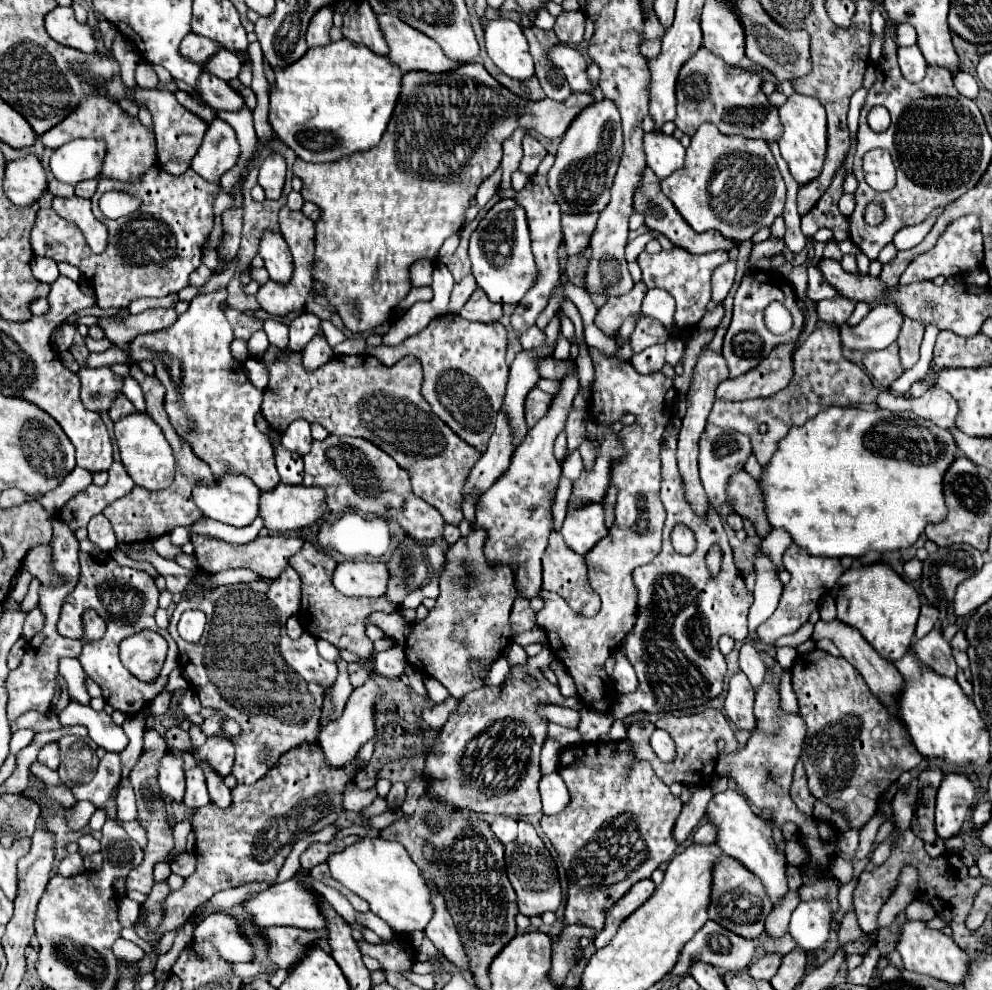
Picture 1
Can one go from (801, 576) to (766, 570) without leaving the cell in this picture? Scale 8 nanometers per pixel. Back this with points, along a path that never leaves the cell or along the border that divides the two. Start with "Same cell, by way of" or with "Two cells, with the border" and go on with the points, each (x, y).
Two cells, with the border (756, 631), (758, 626), (766, 622), (776, 611), (783, 592), (783, 586)

